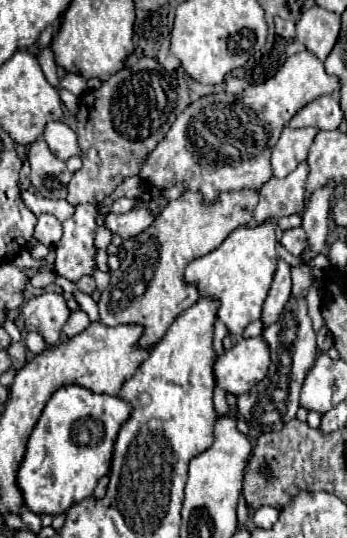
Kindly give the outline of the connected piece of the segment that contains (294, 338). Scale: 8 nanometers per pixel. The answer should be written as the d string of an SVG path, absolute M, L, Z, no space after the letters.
M290 298L284 312L280 314L280 320L276 324L272 324L270 328L264 330L262 338L268 342L270 348L270 370L264 376L262 382L258 382L250 392L238 396L238 412L240 416L250 424L250 428L262 428L268 430L274 424L274 430L282 430L286 420L292 420L298 412L298 396L300 396L300 388L304 384L304 378L308 374L308 370L312 368L312 362L316 360L316 334L312 330L312 320L308 316L306 310L306 300L296 300Z

